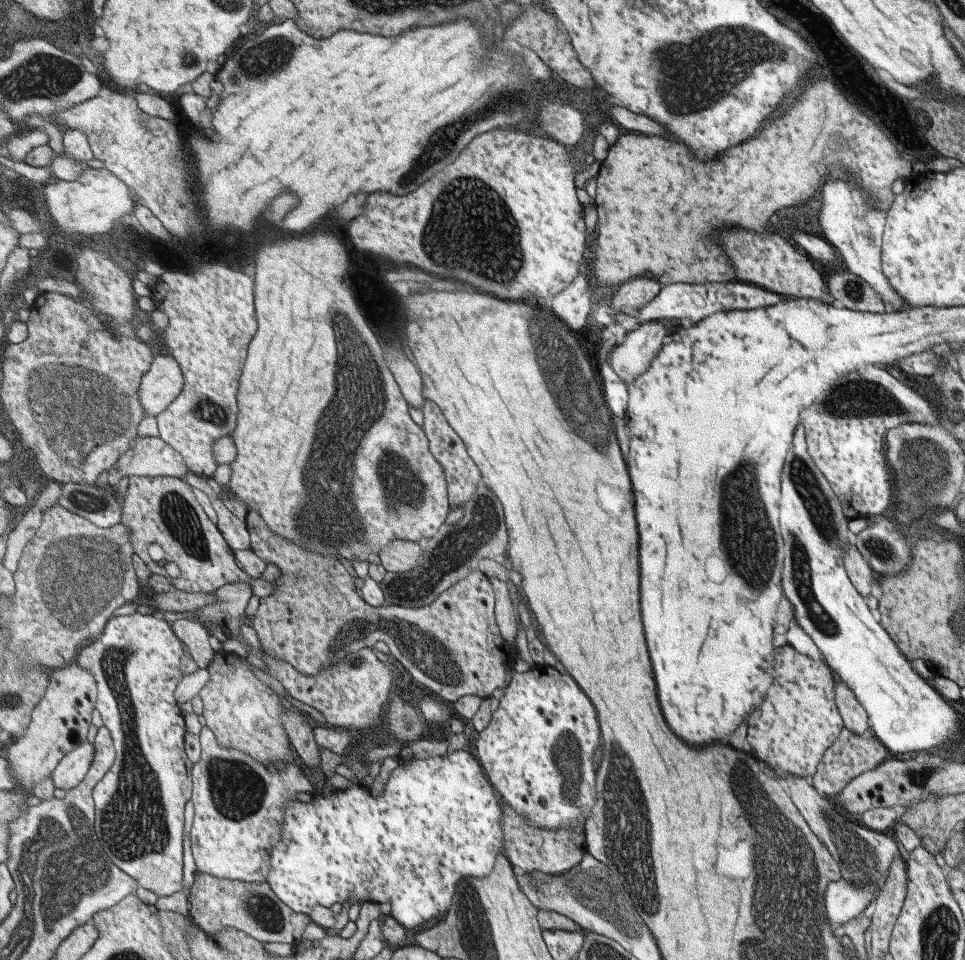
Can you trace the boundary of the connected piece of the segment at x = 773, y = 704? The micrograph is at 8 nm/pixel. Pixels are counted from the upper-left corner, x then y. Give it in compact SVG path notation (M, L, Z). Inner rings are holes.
M784 588L782 589L782 594L785 595L780 598L780 602L778 602L778 606L774 610L776 614L774 614L774 624L772 624L772 628L774 628L774 640L772 640L772 644L774 644L774 650L772 650L774 666L772 668L762 668L762 670L774 670L774 680L772 680L768 698L764 700L766 706L762 704L760 708L756 708L756 712L750 714L747 740L754 749L752 753L758 759L771 766L771 768L774 768L779 777L784 773L804 777L814 776L818 764L822 761L824 752L834 744L834 740L839 737L845 724L843 715L835 701L835 681L832 669L824 660L816 661L807 655L800 654L794 647L788 644L786 633L792 621L796 621L795 605L792 604L791 599L786 595ZM758 724L760 724L760 728L764 728L764 724L770 726L770 728L764 728L764 732L758 732Z

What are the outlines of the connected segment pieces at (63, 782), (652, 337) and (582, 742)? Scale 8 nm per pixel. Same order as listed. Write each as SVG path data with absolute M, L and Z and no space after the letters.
M88 742L68 754L52 776L57 788L68 790L80 786L87 779L96 755L97 748Z
M646 321L638 325L637 329L629 331L626 340L620 344L612 344L610 353L610 365L615 373L622 379L622 382L631 384L643 372L651 367L651 363L658 358L659 353L663 350L663 344L666 342L666 328L662 321Z
M551 660L544 665L536 665L527 672L514 671L512 682L506 688L504 697L499 702L500 706L492 713L488 726L482 730L480 737L475 741L476 754L483 760L483 767L487 769L488 780L499 789L500 796L506 804L510 804L516 812L522 813L531 824L538 828L552 830L553 828L567 828L567 826L579 826L586 823L587 818L591 815L592 807L596 804L598 795L598 774L594 764L594 750L600 744L601 728L599 727L599 712L595 708L594 702L571 675L561 674L555 669Z

